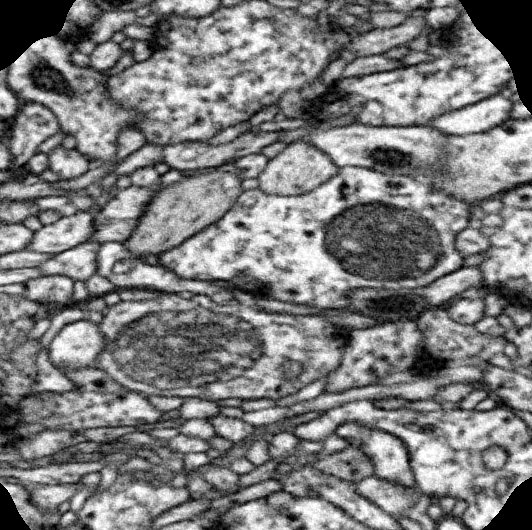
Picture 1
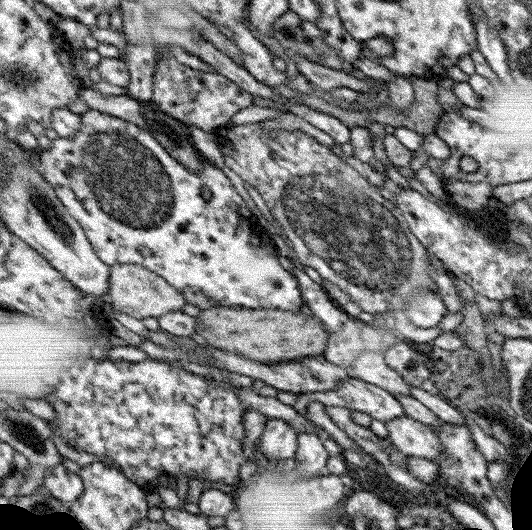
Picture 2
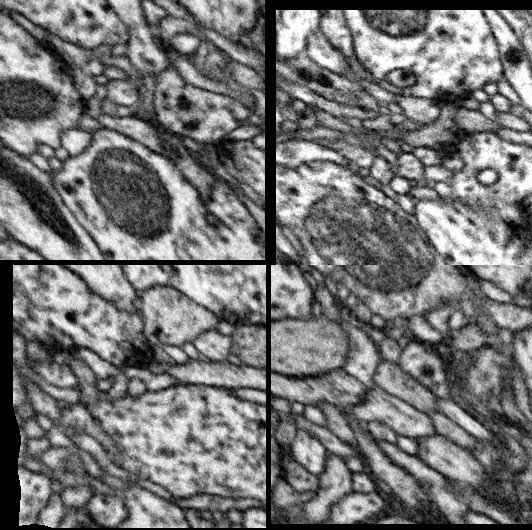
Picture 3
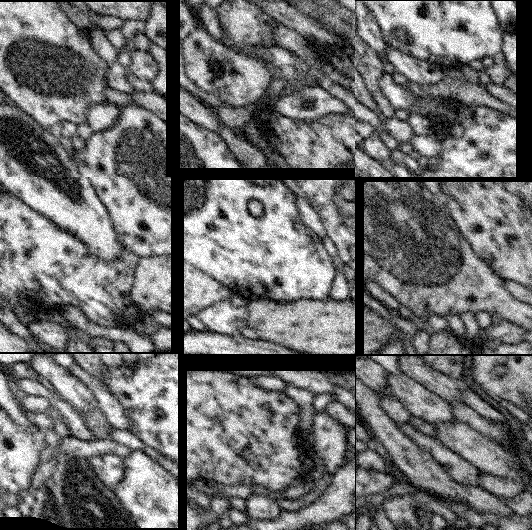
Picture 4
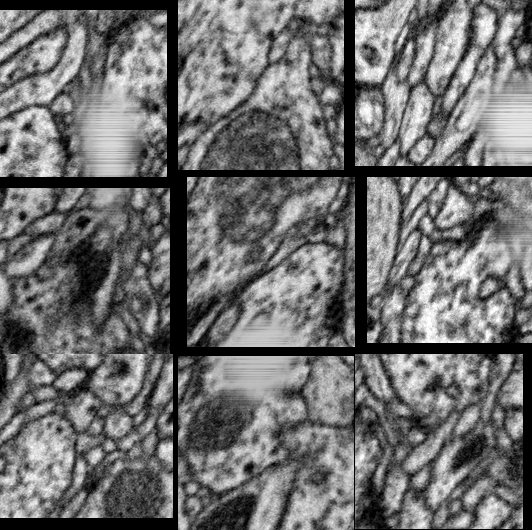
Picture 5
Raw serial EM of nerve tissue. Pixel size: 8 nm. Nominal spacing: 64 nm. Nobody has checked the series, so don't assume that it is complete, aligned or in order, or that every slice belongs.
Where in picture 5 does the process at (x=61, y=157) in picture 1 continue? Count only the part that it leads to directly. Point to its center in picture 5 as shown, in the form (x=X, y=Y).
(x=518, y=198)

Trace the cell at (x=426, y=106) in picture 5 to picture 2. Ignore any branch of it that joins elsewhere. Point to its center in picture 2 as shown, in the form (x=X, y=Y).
(x=353, y=393)

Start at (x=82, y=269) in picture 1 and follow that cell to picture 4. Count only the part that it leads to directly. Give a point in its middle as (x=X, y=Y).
(x=414, y=367)

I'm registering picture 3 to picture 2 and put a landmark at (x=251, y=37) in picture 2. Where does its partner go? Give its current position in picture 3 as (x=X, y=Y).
(x=260, y=64)

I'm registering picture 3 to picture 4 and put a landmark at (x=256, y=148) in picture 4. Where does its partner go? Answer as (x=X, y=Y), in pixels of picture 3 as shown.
(x=216, y=176)

